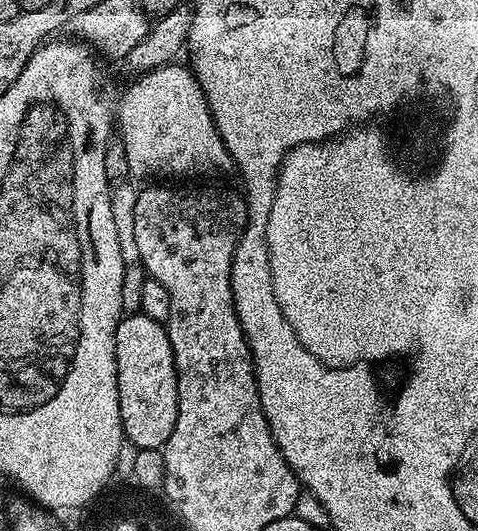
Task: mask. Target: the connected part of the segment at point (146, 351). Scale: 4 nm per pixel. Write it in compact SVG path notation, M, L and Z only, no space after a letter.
M141 311L122 315L115 330L115 362L124 439L138 449L164 449L171 438L171 430L175 430L179 410L177 367L168 327L155 322L155 318L147 318Z

